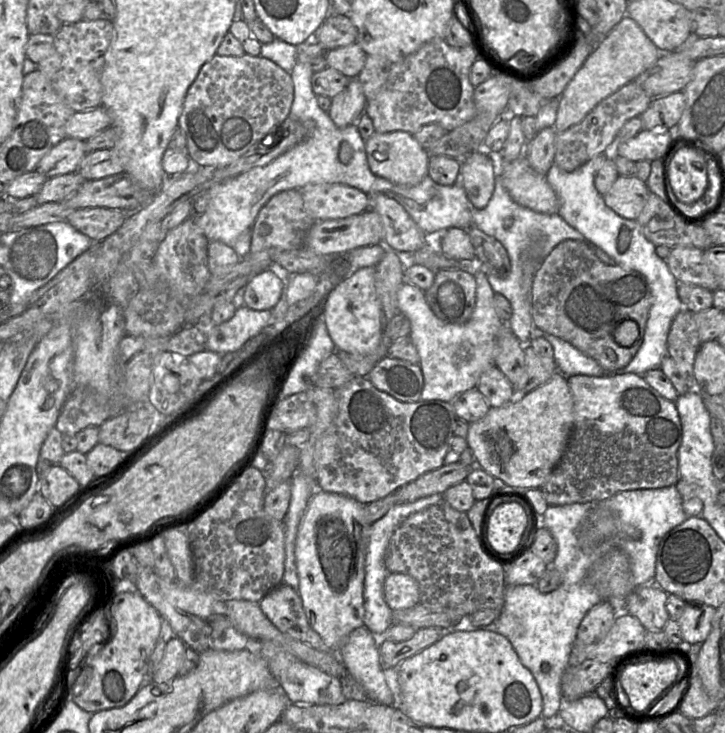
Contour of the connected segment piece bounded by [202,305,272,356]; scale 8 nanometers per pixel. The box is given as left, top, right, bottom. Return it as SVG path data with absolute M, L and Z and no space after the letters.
M246 305L238 308L234 316L220 325L205 321L206 350L221 356L240 349L249 339L268 325L271 310L252 310Z

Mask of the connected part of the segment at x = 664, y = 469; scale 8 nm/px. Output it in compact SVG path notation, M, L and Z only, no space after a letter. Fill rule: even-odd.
M634 373L603 376L573 375L567 377L567 382L574 402L574 428L563 455L551 471L546 482L540 487L548 505L566 505L573 503L595 504L622 491L656 489L675 485L680 479L678 474L677 452L681 443L682 428L674 402L663 398L644 380L643 375Z

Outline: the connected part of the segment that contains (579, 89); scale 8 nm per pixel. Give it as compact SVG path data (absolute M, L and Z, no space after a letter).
M629 15L596 45L559 97L555 121L556 132L580 123L596 105L619 88L635 80L660 57L661 51Z

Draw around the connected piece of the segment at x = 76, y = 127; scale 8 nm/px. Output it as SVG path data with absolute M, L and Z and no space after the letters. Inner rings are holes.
M103 107L75 112L65 126L66 138L86 141L100 131L111 127L111 118Z

